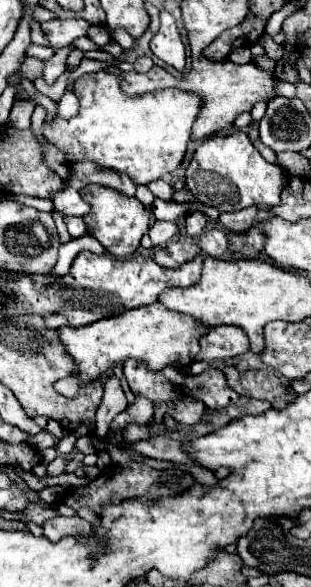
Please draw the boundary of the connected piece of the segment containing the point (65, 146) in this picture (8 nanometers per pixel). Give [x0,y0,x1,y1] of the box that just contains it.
[45,72,201,184]

